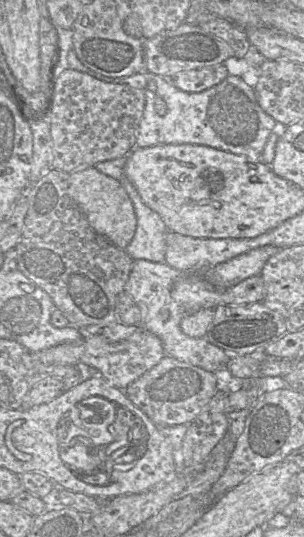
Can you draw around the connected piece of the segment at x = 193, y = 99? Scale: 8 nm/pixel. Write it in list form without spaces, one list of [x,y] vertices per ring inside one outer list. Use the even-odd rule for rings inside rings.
[[[73,49],[67,55],[68,67],[86,73],[106,83],[126,84],[140,89],[145,95],[145,108],[136,129],[136,147],[147,148],[167,144],[196,144],[245,156],[251,161],[261,162],[265,144],[276,121],[260,107],[255,90],[237,76],[228,75],[221,83],[199,93],[185,92],[177,88],[170,78],[164,78],[145,70],[127,77],[107,77],[82,64]],[[147,81],[156,82],[156,91],[147,88]],[[163,98],[167,104],[165,115],[159,115],[154,100]]]

